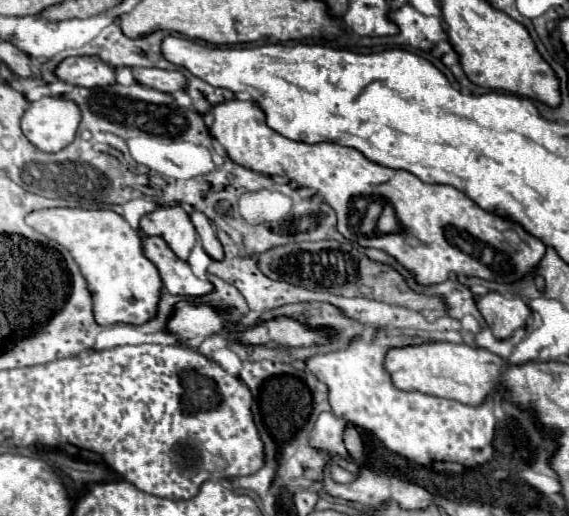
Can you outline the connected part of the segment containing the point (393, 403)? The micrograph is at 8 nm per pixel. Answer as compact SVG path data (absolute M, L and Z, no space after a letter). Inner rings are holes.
M375 335L371 343L363 337L353 339L347 349L313 355L305 359L307 369L327 385L329 405L335 415L357 423L373 433L389 451L431 467L439 473L463 473L469 467L487 463L493 457L493 437L497 419L493 415L495 401L487 395L477 407L463 405L453 399L433 397L419 391L399 391L385 371L385 355L393 347L409 347L429 343L421 335Z

